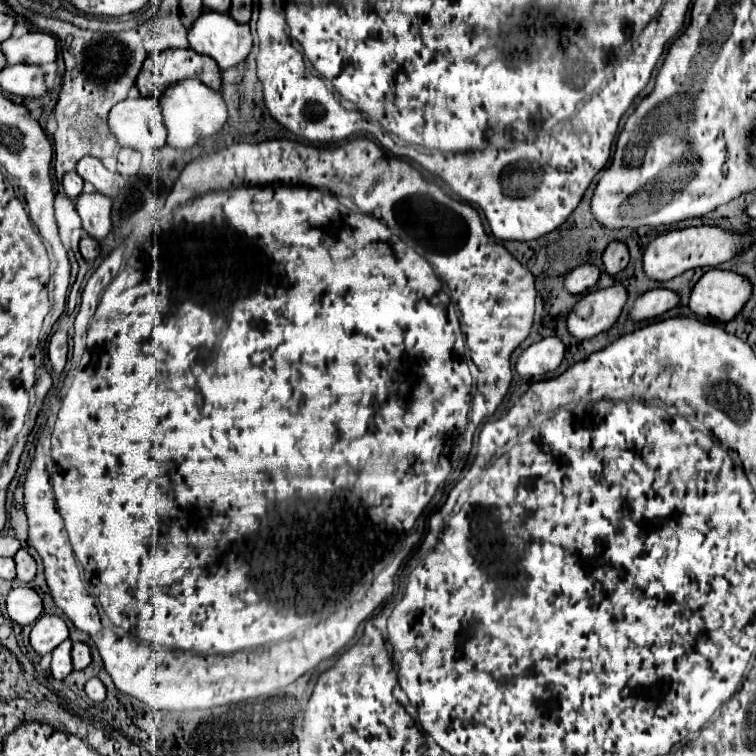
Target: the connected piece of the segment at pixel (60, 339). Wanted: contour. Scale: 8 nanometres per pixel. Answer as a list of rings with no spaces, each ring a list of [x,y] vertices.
[[[58,329],[48,345],[48,359],[52,363],[52,369],[56,375],[60,375],[64,371],[66,365],[66,355],[68,355],[68,335],[66,331]]]

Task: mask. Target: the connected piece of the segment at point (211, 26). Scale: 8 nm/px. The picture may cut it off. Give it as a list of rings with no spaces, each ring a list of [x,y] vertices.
[[[204,11],[188,31],[190,47],[212,57],[220,69],[242,63],[252,51],[252,35],[248,25],[234,23],[230,15]]]

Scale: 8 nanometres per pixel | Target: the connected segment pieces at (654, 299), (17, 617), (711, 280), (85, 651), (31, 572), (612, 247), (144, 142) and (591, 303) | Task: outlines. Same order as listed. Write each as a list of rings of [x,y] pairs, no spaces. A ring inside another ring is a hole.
[[[664,287],[652,289],[636,299],[636,303],[630,309],[630,319],[634,319],[634,321],[652,319],[652,317],[658,317],[658,315],[678,307],[678,303],[680,303],[680,295],[676,291],[664,289]]]
[[[30,587],[12,589],[6,597],[8,617],[18,625],[32,625],[42,613],[42,599]]]
[[[710,269],[694,285],[690,295],[690,309],[710,321],[726,323],[734,319],[752,297],[752,283],[748,277],[734,271]]]
[[[74,643],[72,645],[72,661],[74,661],[76,671],[80,671],[80,669],[90,665],[92,657],[90,657],[90,649],[88,649],[86,643]]]
[[[20,549],[14,555],[14,561],[16,561],[16,579],[24,581],[24,583],[30,583],[34,579],[34,575],[36,575],[36,561],[34,561],[34,557],[26,549]]]
[[[620,241],[608,243],[602,261],[604,261],[604,269],[608,273],[614,275],[614,273],[622,271],[628,265],[628,247],[626,247],[626,243],[620,243]]]
[[[154,97],[124,99],[110,111],[108,125],[120,145],[148,151],[166,143],[166,127],[160,103]]]
[[[624,285],[596,289],[584,295],[568,315],[566,329],[578,339],[590,339],[610,329],[626,305],[628,291]]]

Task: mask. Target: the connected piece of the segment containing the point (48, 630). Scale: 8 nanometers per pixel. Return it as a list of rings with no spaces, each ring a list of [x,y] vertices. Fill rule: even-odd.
[[[42,615],[30,631],[30,645],[36,653],[52,653],[62,641],[68,639],[68,627],[58,615]]]

